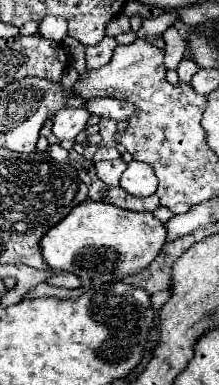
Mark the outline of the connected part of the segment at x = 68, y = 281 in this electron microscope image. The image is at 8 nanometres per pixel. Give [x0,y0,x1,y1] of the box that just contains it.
[46,271,82,289]

